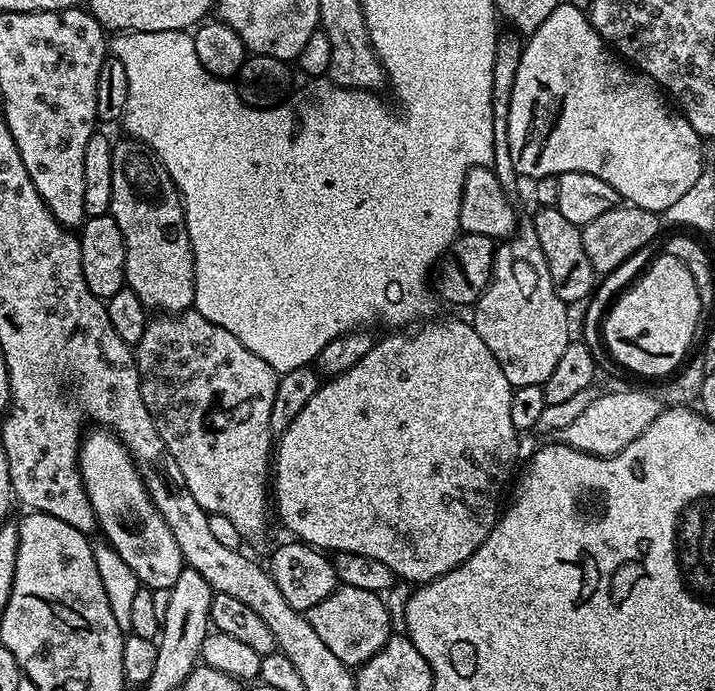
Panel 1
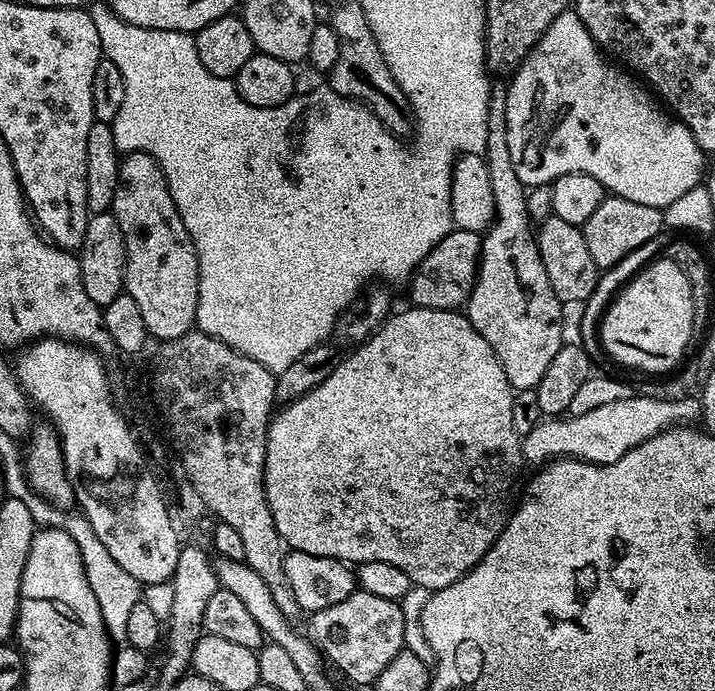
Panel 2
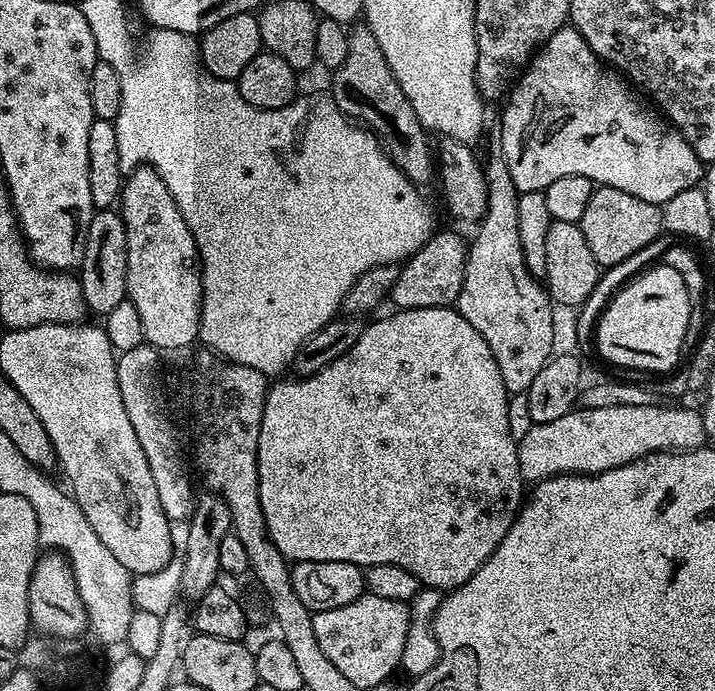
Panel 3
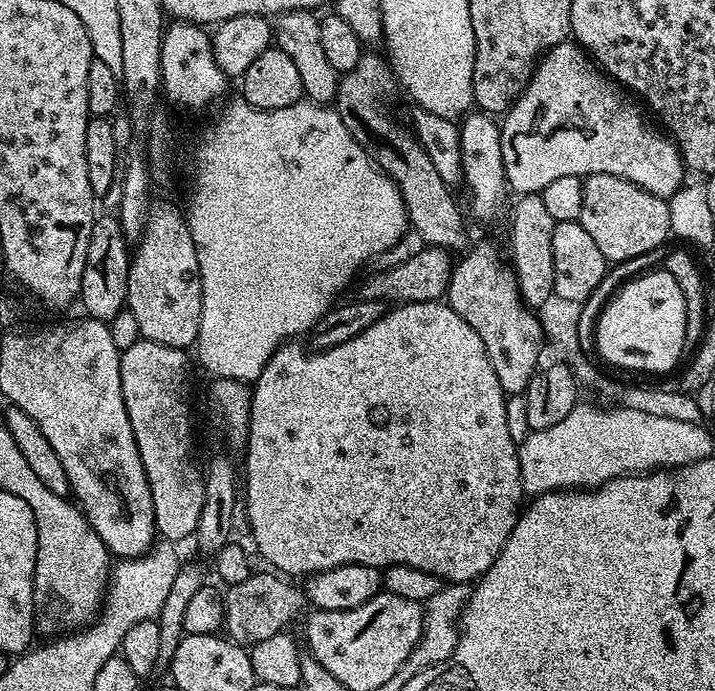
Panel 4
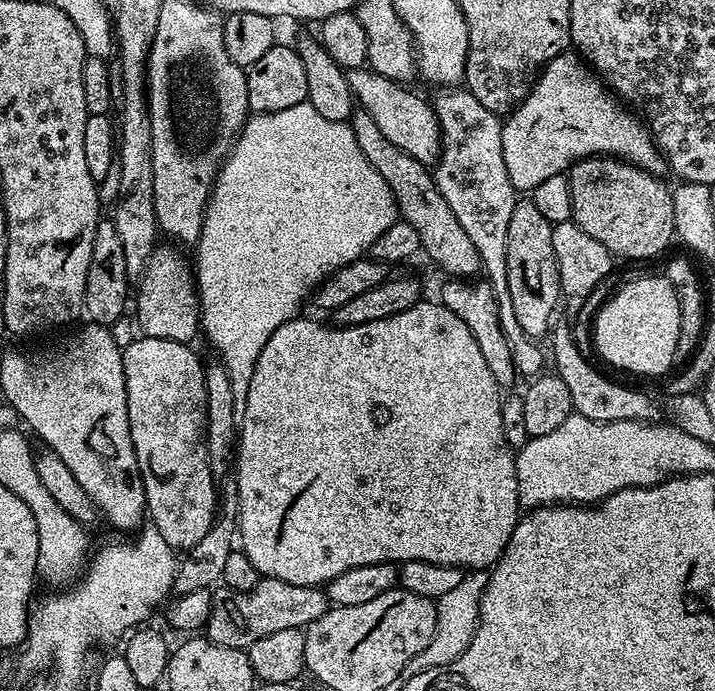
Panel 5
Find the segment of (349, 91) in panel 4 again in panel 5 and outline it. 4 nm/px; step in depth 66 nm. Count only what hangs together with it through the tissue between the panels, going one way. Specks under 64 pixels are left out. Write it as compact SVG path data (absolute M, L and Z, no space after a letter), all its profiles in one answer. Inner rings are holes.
M363 110L353 111L350 127L354 130L354 138L362 154L366 154L370 166L374 166L374 170L382 174L386 186L390 186L399 215L407 224L414 226L414 230L418 230L422 252L425 252L442 271L448 272L444 274L449 277L475 277L475 272L477 275L481 271L478 250L474 242L470 242L466 230L462 230L458 218L454 218L454 210L450 210L446 198L442 198L429 165L418 162L398 146L386 142L386 138L382 138L382 130L374 126L374 118L370 118L370 114L366 114Z

